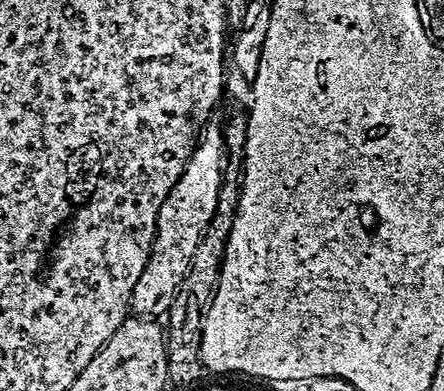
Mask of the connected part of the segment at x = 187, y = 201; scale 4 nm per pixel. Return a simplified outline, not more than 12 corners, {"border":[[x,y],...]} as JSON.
{"border":[[202,129],[160,206],[132,290],[135,317],[162,318],[216,214],[228,153]]}

